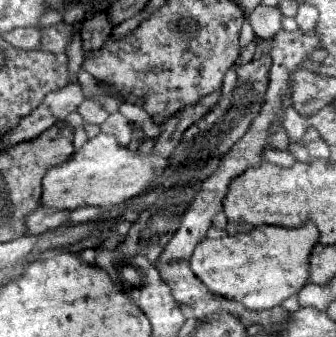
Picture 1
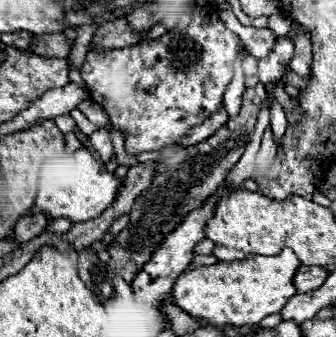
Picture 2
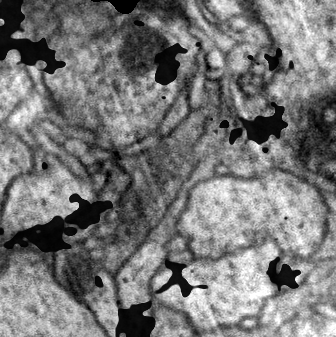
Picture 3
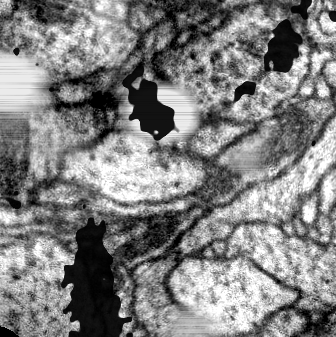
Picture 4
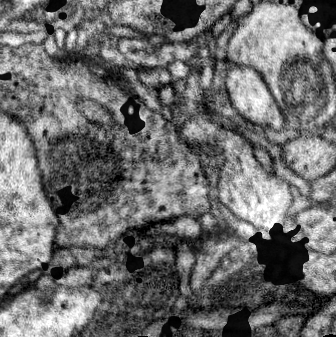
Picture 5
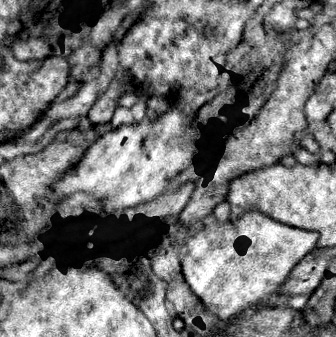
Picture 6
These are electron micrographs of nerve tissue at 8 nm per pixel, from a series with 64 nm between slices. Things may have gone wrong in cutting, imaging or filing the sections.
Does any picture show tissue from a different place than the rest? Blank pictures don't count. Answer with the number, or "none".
5

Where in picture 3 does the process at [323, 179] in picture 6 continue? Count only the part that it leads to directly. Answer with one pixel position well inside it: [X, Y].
[223, 214]

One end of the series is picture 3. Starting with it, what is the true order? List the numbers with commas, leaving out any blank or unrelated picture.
3, 2, 1, 4, 6

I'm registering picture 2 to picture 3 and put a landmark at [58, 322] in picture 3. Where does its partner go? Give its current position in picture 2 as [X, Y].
[79, 319]

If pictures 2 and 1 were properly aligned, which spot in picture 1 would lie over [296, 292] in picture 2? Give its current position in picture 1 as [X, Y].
[312, 275]

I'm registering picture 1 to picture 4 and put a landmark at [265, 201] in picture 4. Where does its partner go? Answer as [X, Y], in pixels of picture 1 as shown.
[249, 149]

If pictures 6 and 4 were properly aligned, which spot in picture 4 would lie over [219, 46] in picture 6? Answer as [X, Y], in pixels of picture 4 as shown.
[280, 83]

